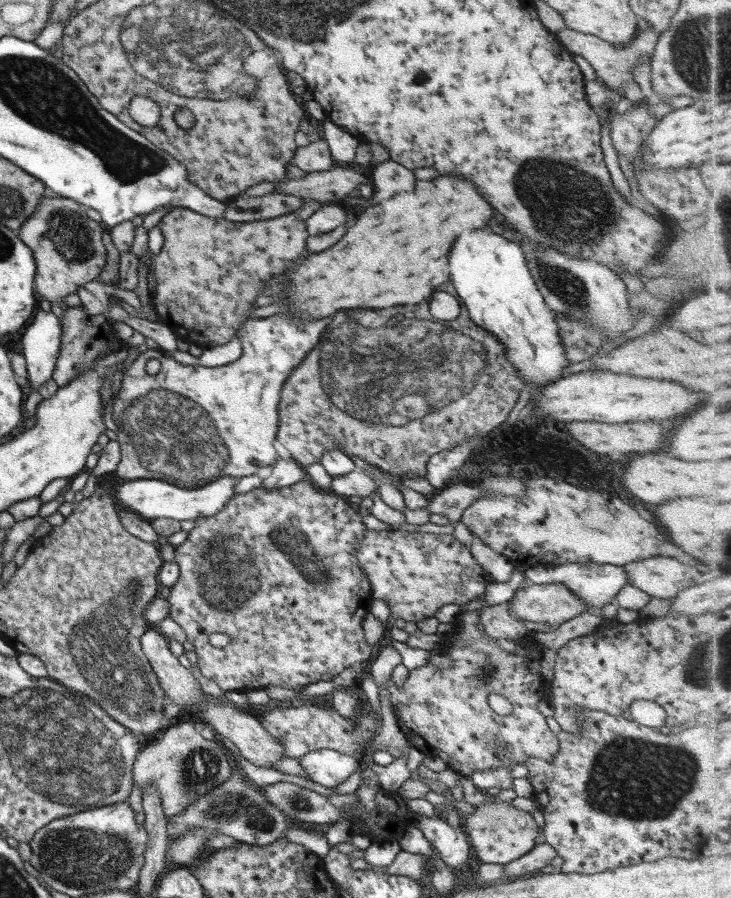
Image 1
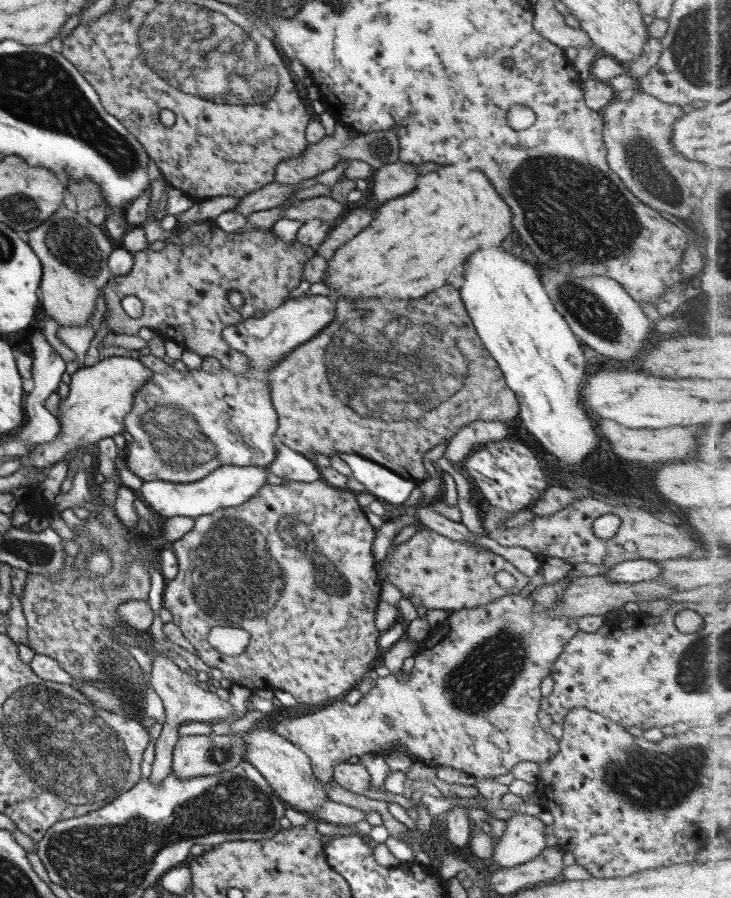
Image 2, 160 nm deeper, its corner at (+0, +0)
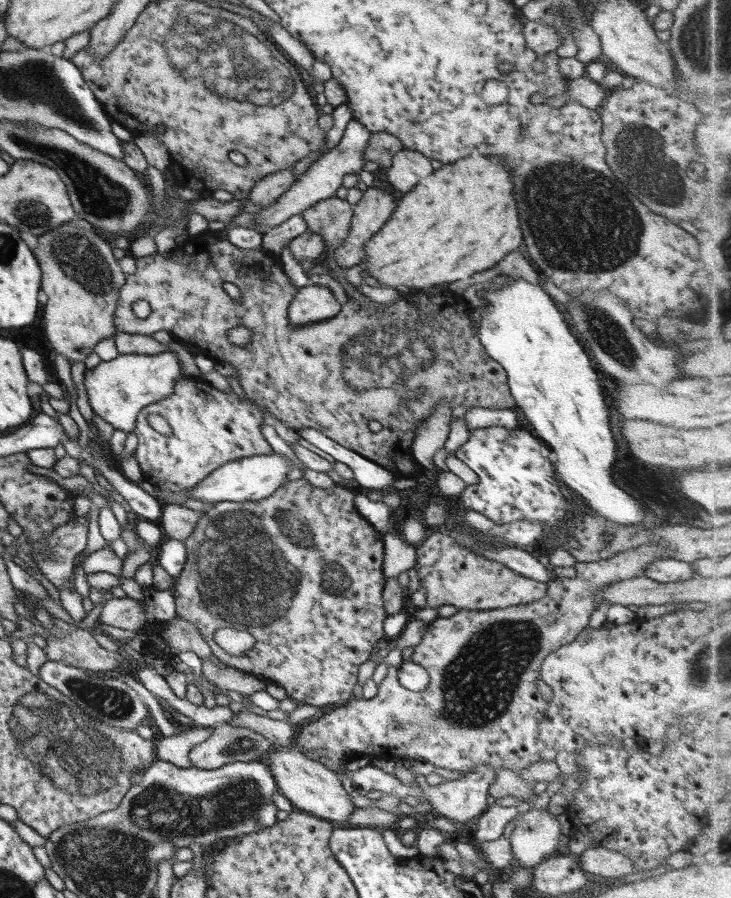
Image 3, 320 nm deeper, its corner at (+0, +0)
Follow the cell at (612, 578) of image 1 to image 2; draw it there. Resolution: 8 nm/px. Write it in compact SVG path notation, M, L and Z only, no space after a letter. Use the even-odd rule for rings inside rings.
M636 560L616 564L610 568L610 571L603 572L603 574L599 575L614 582L635 583L646 580L657 580L659 574L661 574L661 571L660 566L658 566L658 561Z

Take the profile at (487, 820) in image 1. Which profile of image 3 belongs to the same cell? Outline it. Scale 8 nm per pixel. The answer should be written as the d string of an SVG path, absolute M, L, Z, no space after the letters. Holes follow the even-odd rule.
M532 805L507 834L515 862L520 867L531 869L560 849L560 822L547 808L538 809Z

